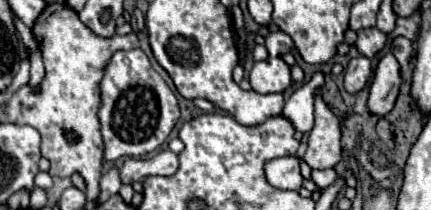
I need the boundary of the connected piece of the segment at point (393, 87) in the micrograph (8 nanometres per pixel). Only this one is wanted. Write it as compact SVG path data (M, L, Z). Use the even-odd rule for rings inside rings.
M386 54L374 74L374 80L370 84L370 98L368 98L368 110L378 116L386 116L392 112L396 96L400 92L400 66L394 58L394 54Z

